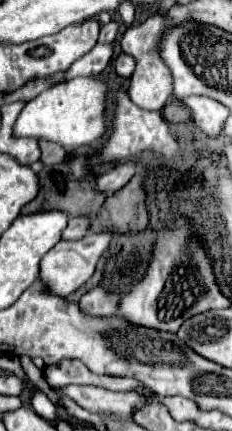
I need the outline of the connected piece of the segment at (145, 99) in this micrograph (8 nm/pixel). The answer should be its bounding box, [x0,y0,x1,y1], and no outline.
[120,16,173,110]

